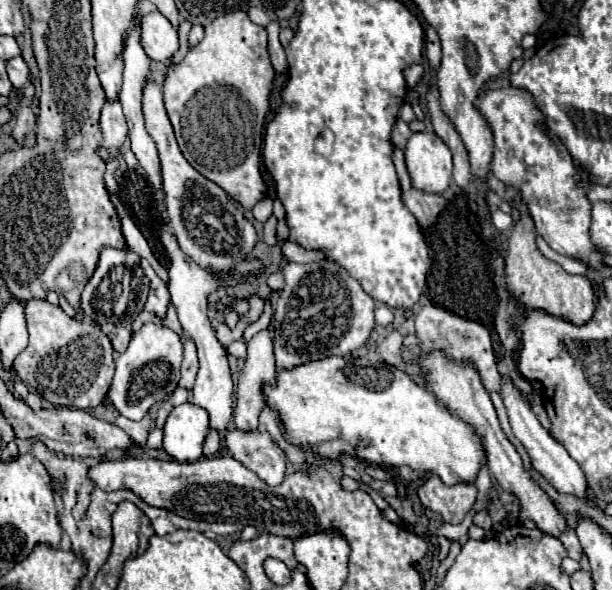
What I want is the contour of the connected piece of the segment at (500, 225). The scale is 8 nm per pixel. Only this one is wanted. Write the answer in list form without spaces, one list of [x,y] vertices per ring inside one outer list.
[[[499,209],[494,210],[491,220],[494,220],[494,226],[496,226],[500,232],[506,232],[506,230],[512,226],[512,216]]]

